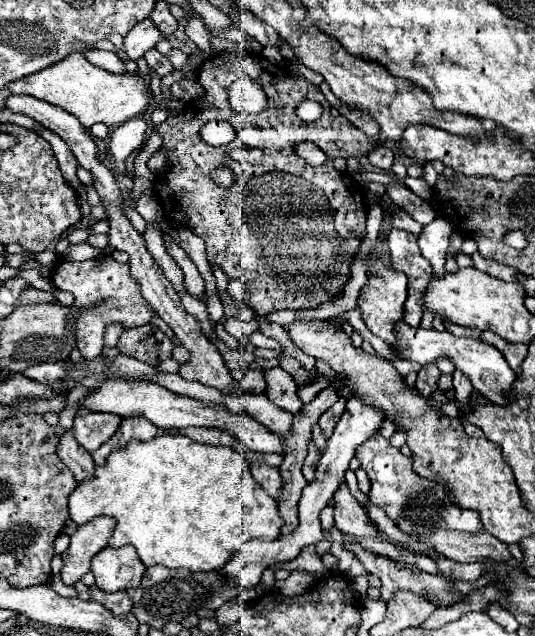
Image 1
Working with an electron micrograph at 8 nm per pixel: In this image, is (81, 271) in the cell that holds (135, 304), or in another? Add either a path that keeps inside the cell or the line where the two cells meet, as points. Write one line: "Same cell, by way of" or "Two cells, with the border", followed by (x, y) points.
Same cell, by way of (124, 294)

